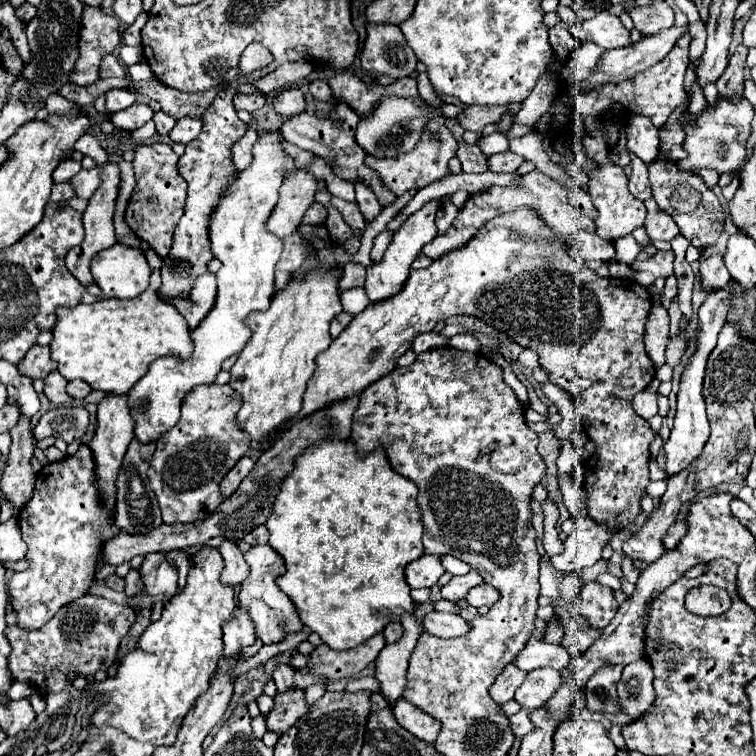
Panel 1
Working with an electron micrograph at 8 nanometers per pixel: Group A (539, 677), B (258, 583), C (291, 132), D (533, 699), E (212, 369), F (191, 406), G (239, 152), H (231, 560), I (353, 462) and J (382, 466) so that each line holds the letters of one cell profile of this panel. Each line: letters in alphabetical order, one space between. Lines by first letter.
A D
B
C
E
F
G
H
I J

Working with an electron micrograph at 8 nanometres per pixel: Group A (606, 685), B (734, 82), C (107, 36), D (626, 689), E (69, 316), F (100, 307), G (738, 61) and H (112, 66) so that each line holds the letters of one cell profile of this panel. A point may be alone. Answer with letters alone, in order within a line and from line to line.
A
B G
C
D
E F
H

